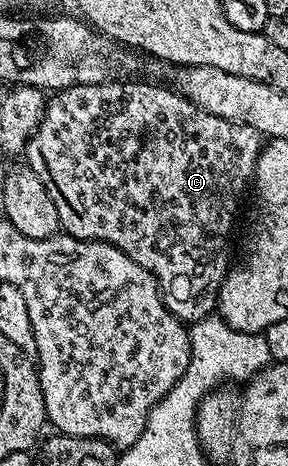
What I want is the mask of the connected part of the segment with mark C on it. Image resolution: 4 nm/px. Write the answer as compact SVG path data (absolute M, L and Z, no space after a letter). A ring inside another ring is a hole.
M135 80L106 81L100 85L71 85L67 89L58 90L52 96L55 98L46 102L39 126L27 140L25 161L33 171L37 171L37 175L41 175L41 183L45 183L50 197L53 198L53 204L57 207L60 226L70 237L82 241L108 241L110 245L129 255L129 259L141 263L141 267L148 269L159 280L167 310L184 323L194 323L216 312L219 288L233 261L231 228L235 225L235 208L239 205L239 196L246 189L248 192L252 184L261 148L261 135L253 127L245 127L229 119L209 115L209 111L198 109L174 88L166 89L163 85L150 85L147 81Z

